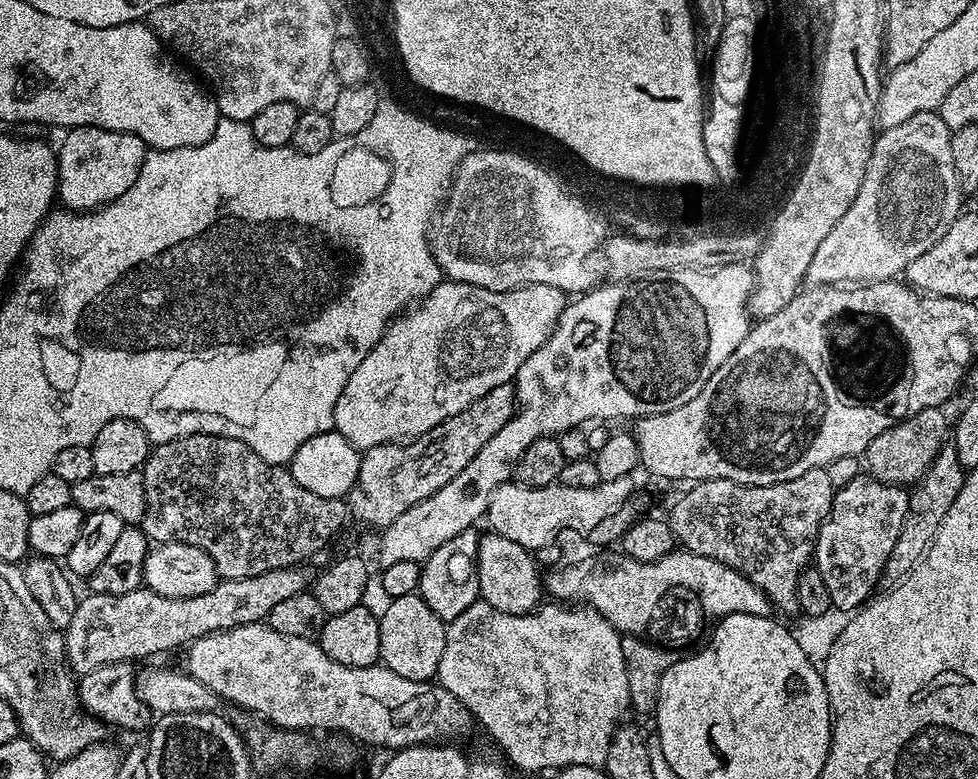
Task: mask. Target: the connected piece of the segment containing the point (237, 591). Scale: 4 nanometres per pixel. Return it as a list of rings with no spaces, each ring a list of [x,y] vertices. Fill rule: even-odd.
[[[308,566],[279,568],[266,570],[266,574],[254,574],[254,578],[238,578],[237,580],[220,580],[206,594],[194,594],[190,598],[166,598],[162,594],[152,592],[147,586],[130,590],[126,594],[98,594],[92,592],[81,599],[74,610],[74,618],[70,618],[64,632],[64,651],[71,671],[77,677],[100,668],[103,664],[121,662],[137,662],[147,656],[156,656],[159,652],[168,652],[171,648],[183,649],[193,640],[206,634],[214,634],[222,630],[230,630],[247,624],[259,624],[267,621],[270,610],[278,606],[294,594],[305,591],[313,583],[314,572]]]

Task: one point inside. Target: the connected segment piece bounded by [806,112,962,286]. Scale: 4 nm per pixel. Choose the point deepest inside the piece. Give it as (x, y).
(909, 197)

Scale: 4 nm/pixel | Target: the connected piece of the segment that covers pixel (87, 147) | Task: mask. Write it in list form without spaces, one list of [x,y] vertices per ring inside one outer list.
[[[82,126],[81,128],[70,128],[63,133],[64,141],[58,144],[58,155],[56,157],[56,169],[58,170],[58,198],[64,202],[63,207],[73,212],[91,212],[97,208],[103,208],[105,204],[114,202],[134,186],[138,174],[144,165],[146,146],[142,138],[134,134],[126,134],[118,130],[106,130],[94,126]]]

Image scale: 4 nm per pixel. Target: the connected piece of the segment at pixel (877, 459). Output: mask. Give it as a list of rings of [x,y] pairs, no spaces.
[[[927,408],[913,412],[911,416],[900,420],[894,426],[890,426],[882,434],[870,442],[870,446],[862,454],[863,463],[866,465],[867,475],[873,476],[887,484],[898,484],[901,486],[915,486],[926,474],[930,462],[946,446],[947,438],[950,436],[950,420],[944,417],[945,409]]]

